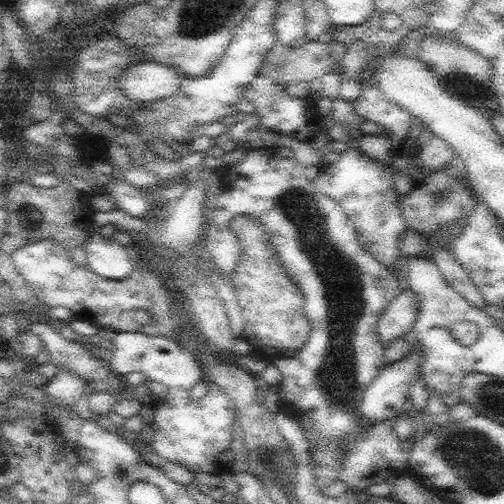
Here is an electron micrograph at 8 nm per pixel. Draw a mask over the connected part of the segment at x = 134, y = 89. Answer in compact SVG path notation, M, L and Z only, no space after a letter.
M142 61L124 69L118 82L128 98L150 104L178 93L178 87L184 78L186 77L183 74L178 74L170 66Z

